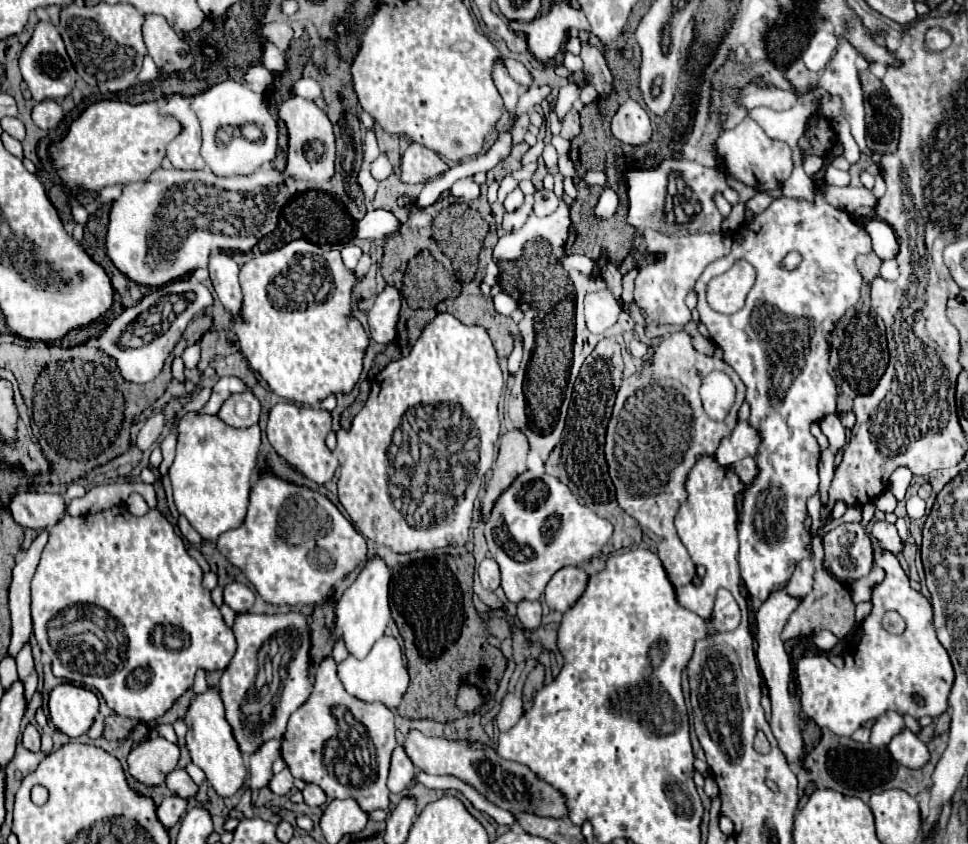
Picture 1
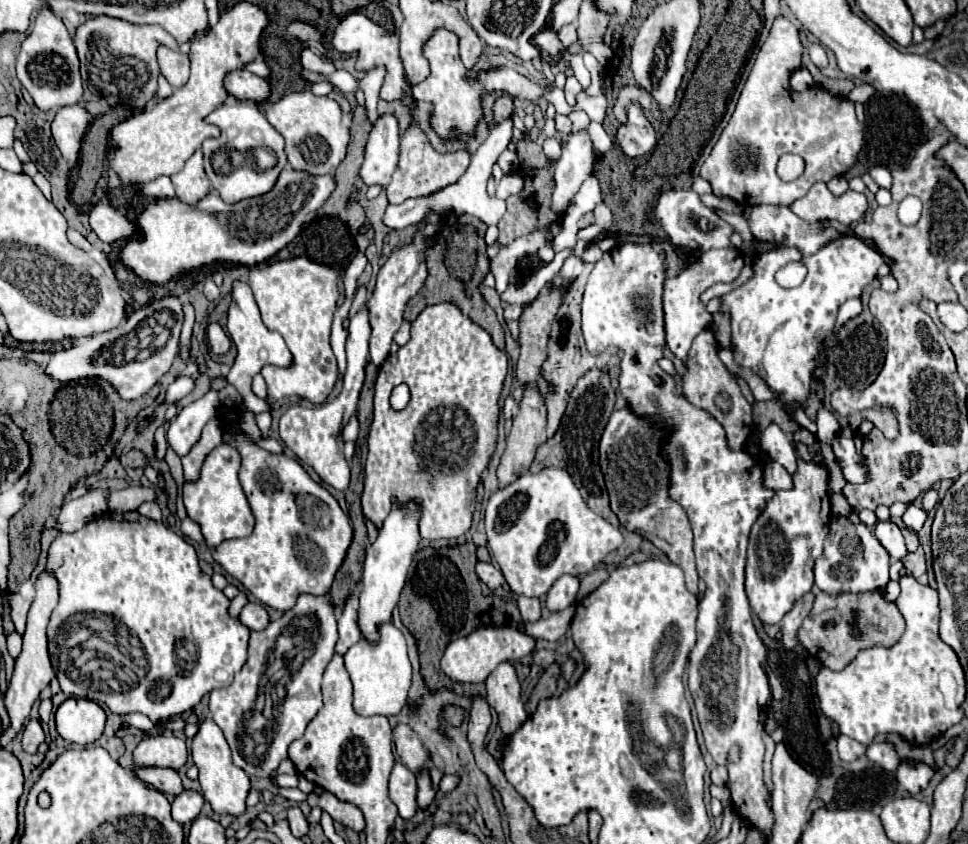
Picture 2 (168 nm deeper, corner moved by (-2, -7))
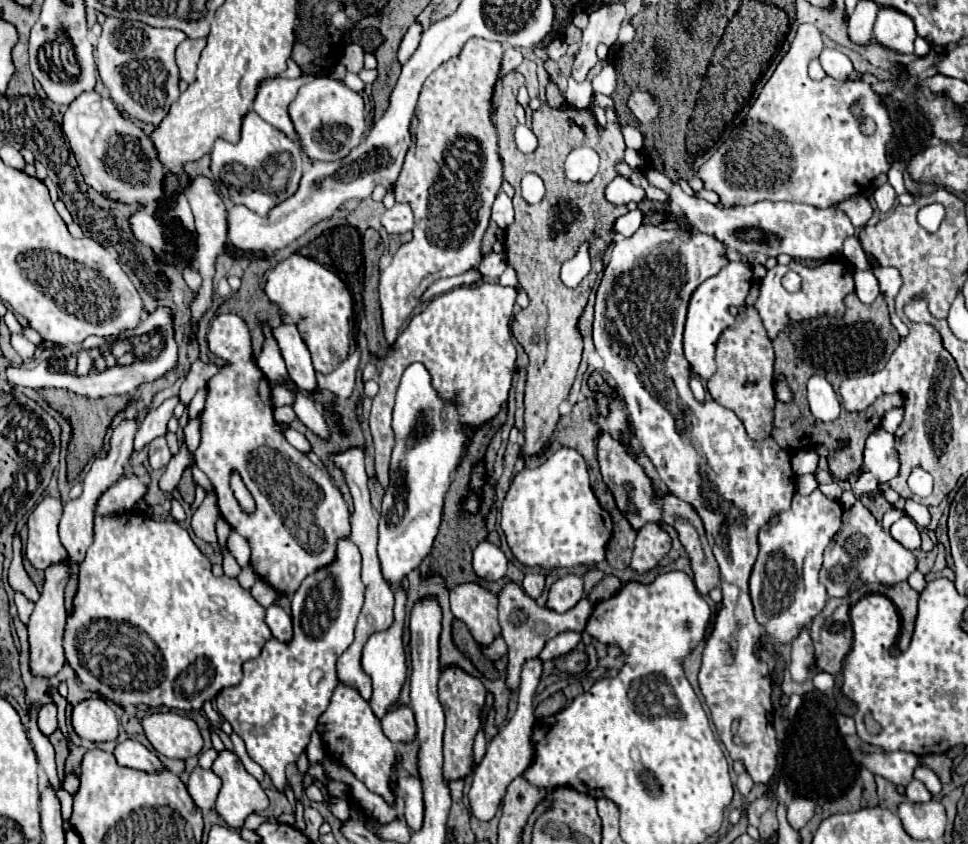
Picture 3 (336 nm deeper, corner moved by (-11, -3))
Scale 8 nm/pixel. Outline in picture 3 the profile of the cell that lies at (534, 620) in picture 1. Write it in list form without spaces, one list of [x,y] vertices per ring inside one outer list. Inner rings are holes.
[[[530,574],[530,576],[524,576],[524,592],[530,596],[530,598],[540,598],[542,592],[544,592],[544,576],[542,574]]]

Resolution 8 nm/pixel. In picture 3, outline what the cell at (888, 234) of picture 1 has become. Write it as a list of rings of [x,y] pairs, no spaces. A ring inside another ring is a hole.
[[[856,270],[854,272],[854,282],[856,282],[856,294],[864,304],[872,304],[876,300],[876,296],[880,294],[878,278],[872,272]]]

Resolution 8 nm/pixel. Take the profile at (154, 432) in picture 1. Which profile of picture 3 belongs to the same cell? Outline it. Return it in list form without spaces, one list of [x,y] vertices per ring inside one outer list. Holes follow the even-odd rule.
[[[196,360],[188,372],[188,376],[184,378],[182,386],[180,386],[180,400],[188,406],[188,402],[194,398],[196,390],[202,388],[214,374],[218,374],[222,368],[216,366],[216,364],[204,364],[200,360]]]

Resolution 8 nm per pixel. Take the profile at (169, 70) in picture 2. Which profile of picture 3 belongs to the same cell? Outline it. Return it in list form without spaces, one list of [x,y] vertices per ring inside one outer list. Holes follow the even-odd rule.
[[[186,38],[176,48],[176,64],[180,68],[180,78],[188,84],[194,82],[194,78],[196,78],[196,64],[198,64],[198,58],[200,58],[200,52],[204,46],[206,46],[204,38],[200,38],[200,40]]]

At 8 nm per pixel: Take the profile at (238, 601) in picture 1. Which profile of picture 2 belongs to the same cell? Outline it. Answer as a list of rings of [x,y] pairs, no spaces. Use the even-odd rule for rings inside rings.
[[[249,602],[245,608],[243,608],[243,612],[239,614],[239,620],[249,628],[249,630],[265,630],[267,628],[267,624],[269,624],[269,614],[267,614],[267,610],[261,606],[261,604],[257,604],[257,602]]]

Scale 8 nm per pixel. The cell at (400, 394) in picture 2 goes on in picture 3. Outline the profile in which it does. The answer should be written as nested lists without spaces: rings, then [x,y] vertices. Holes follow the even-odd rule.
[[[420,362],[406,368],[396,392],[392,428],[396,446],[392,452],[390,486],[382,500],[382,516],[378,524],[378,558],[384,580],[400,584],[430,554],[442,520],[444,494],[450,476],[458,466],[458,458],[470,428],[460,428],[458,412],[452,404],[438,398],[430,386],[430,374]]]

